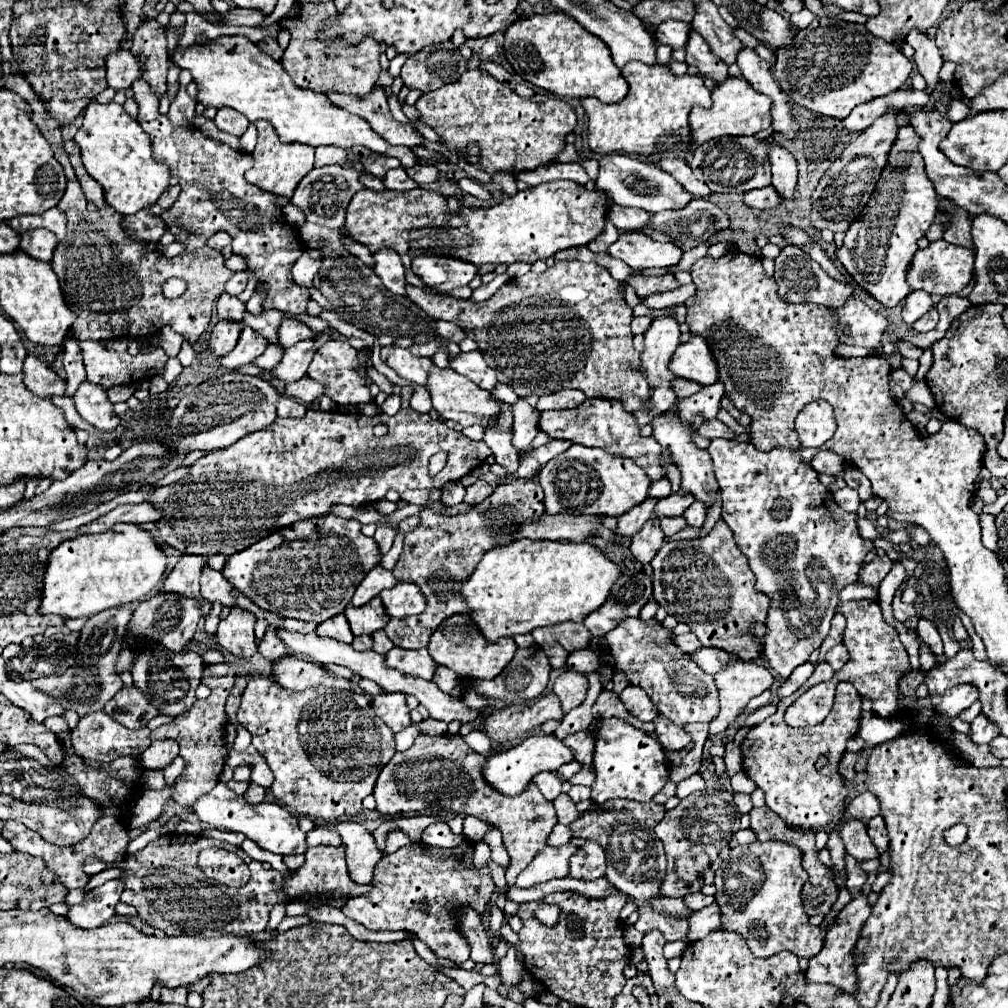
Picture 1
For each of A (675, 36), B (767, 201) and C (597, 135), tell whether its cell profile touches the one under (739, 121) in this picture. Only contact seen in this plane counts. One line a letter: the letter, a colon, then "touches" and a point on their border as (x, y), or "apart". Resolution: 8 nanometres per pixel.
A: apart
B: apart
C: touches (688, 117)

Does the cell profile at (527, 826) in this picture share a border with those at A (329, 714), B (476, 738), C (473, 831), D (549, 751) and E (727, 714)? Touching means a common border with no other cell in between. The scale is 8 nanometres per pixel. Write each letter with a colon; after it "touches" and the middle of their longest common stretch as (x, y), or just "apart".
A: touches (380, 772)
B: touches (471, 748)
C: touches (479, 818)
D: touches (494, 788)
E: apart

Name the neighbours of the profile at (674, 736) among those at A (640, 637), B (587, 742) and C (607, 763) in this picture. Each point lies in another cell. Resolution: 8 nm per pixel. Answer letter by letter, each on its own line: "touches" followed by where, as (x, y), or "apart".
A: touches (670, 720)
B: apart
C: touches (659, 742)

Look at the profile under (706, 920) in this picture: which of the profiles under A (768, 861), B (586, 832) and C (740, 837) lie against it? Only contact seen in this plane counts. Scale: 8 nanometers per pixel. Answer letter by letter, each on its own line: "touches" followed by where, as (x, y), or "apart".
A: touches (719, 914)
B: touches (687, 928)
C: apart

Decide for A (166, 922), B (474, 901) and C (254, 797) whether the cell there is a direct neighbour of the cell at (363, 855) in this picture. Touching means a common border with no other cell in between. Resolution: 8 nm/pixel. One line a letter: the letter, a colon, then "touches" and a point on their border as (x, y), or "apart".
A: touches (348, 871)
B: touches (374, 867)
C: apart

